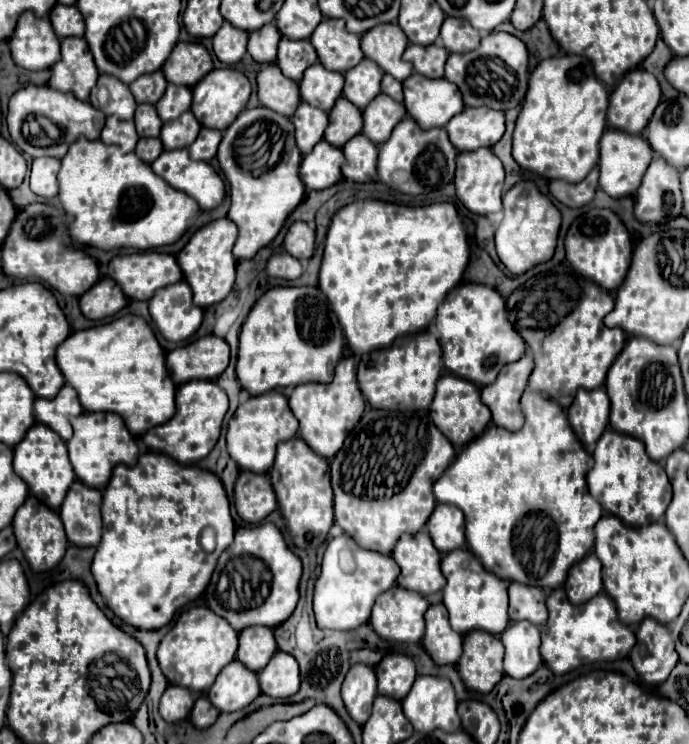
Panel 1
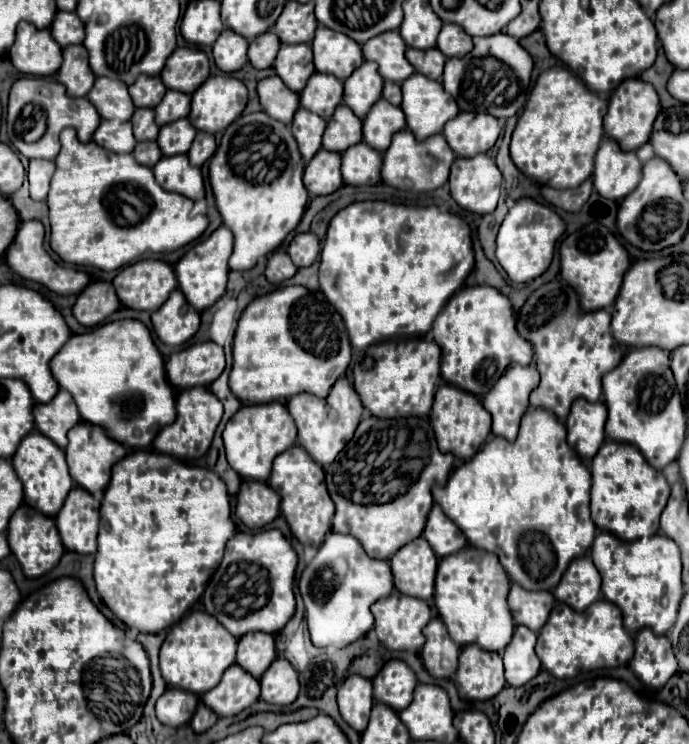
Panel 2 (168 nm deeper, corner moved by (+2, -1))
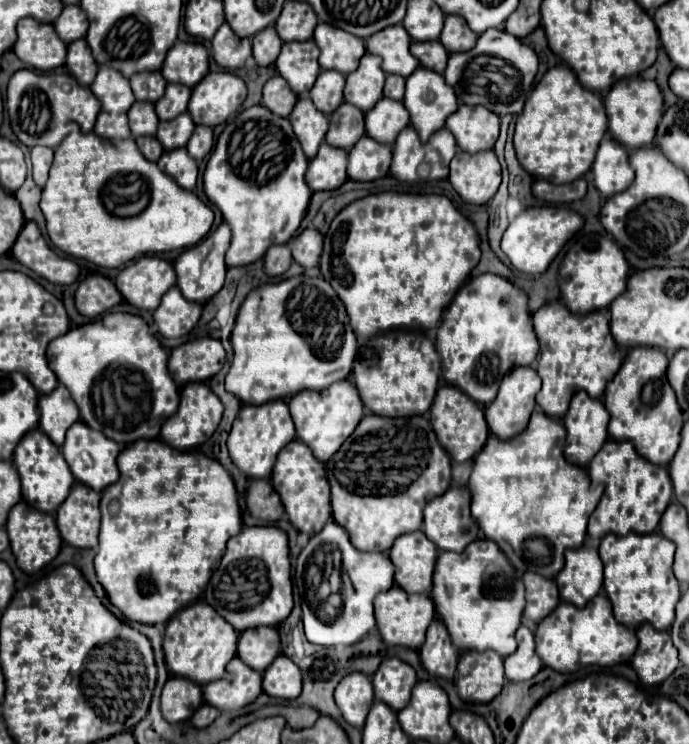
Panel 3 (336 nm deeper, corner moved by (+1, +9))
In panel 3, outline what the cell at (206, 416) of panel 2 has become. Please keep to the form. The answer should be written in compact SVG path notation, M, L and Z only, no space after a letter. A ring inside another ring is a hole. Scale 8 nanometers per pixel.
M189 382L181 390L179 410L171 418L167 418L167 422L161 428L161 440L177 450L187 450L187 448L199 446L213 436L213 432L219 426L221 414L223 414L223 404L211 392L211 388L205 382Z

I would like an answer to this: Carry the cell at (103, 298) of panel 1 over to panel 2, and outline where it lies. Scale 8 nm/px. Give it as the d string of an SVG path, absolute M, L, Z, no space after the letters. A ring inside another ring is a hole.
M92 282L74 304L74 316L82 326L98 326L120 308L120 300L110 282Z

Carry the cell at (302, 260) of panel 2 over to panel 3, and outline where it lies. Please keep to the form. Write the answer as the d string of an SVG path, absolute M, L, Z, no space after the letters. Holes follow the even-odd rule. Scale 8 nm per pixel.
M305 228L287 246L291 248L297 264L301 264L303 268L311 268L311 266L319 264L319 256L321 256L321 248L323 248L323 236L315 228Z

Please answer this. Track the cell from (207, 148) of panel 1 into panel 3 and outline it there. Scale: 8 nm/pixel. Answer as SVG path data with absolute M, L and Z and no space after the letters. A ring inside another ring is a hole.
M195 126L195 132L191 140L187 142L187 152L195 158L201 160L205 158L213 148L213 128L209 126Z

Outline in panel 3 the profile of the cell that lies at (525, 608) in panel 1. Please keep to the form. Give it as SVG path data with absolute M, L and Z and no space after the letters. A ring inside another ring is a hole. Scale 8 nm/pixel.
M523 574L521 580L527 588L527 604L523 610L523 618L541 622L559 604L559 590L553 580L539 574Z

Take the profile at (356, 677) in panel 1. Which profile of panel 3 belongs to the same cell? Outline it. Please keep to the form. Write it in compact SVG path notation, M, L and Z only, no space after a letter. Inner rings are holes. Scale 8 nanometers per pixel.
M351 672L335 688L335 702L337 702L343 718L351 726L363 728L363 722L365 722L369 708L374 702L371 677L363 672Z

